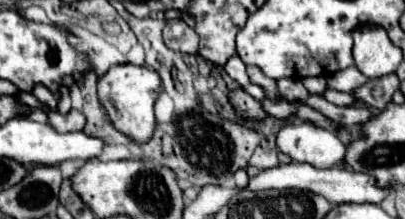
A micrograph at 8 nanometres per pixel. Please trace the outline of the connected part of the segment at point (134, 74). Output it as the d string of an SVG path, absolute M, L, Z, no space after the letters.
M115 65L107 71L105 77L97 81L99 101L107 109L113 127L123 135L131 137L135 143L147 143L155 131L155 99L161 93L161 79L153 69L135 67L135 65Z

